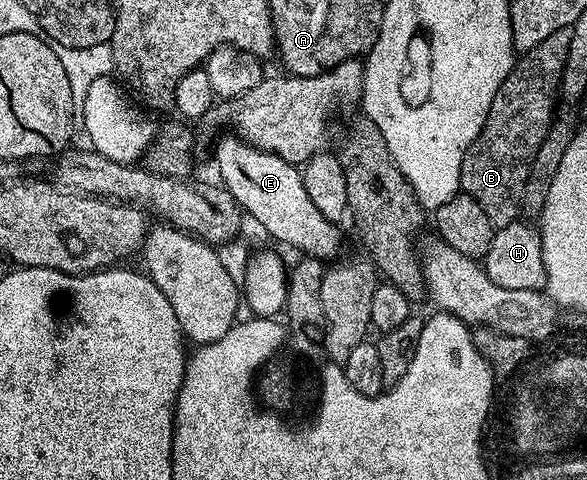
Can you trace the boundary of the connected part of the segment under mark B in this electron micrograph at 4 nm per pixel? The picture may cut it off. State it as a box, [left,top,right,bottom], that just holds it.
[459,27,570,228]

